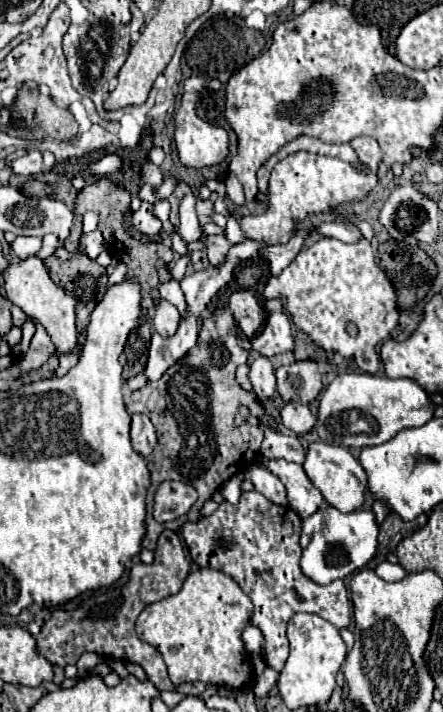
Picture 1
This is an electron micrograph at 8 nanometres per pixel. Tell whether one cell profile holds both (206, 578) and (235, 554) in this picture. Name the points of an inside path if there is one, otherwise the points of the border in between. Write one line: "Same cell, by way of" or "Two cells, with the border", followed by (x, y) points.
Two cells, with the border (200, 567), (220, 570), (223, 574), (231, 576), (239, 584), (239, 588), (249, 596), (252, 602), (249, 624)

